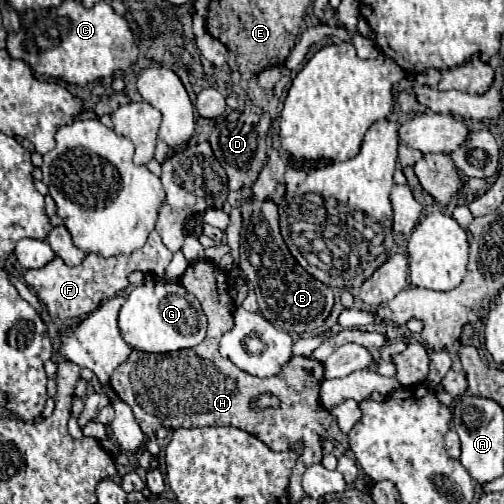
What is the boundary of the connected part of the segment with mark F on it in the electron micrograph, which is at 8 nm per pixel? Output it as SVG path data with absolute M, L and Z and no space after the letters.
M153 231L147 239L147 243L133 251L131 255L117 255L117 257L109 257L103 259L95 253L89 253L81 265L77 267L69 267L63 263L61 257L55 257L51 263L47 263L41 269L29 269L23 273L23 279L29 287L33 287L33 291L37 293L37 297L43 301L45 311L51 317L59 317L61 321L67 319L75 319L75 317L85 317L91 311L95 311L103 301L119 295L121 291L125 291L125 287L129 285L127 275L133 271L143 271L143 273L157 273L163 275L169 261L171 261L173 253L163 245L161 237L157 231Z

